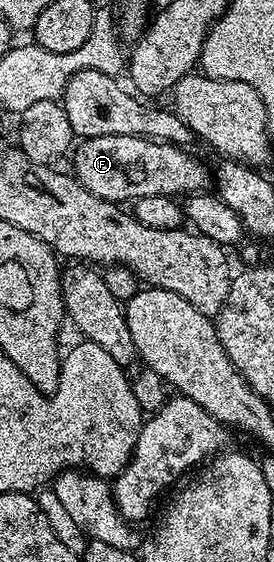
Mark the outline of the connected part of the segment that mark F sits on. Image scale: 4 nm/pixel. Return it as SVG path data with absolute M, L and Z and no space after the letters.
M98 136L83 139L79 145L74 150L74 176L87 190L94 192L94 196L107 202L128 204L142 196L199 194L214 182L213 171L208 171L202 159L195 158L191 149L172 142L142 136Z

